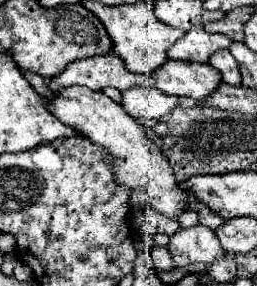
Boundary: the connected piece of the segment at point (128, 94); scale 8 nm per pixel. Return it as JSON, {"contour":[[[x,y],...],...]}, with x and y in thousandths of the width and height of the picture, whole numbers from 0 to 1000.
{"contour":[[[525,304],[471,325],[479,381],[518,416],[619,416],[704,360],[704,339],[658,339],[595,304]]]}

